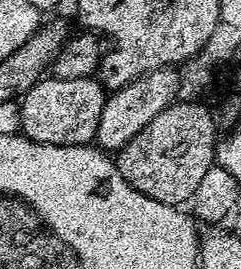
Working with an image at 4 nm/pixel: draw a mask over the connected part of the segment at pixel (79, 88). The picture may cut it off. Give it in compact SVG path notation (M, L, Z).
M42 77L34 87L20 97L21 130L26 139L47 145L92 144L97 137L99 117L107 98L106 88L93 77L59 79Z

